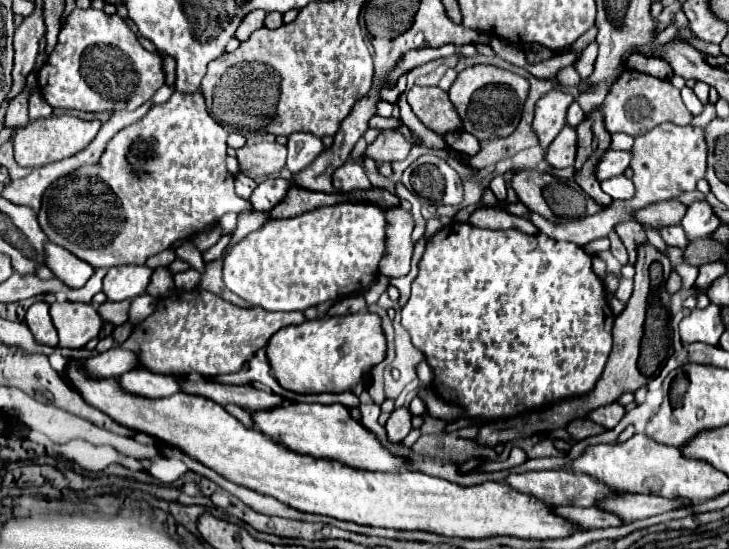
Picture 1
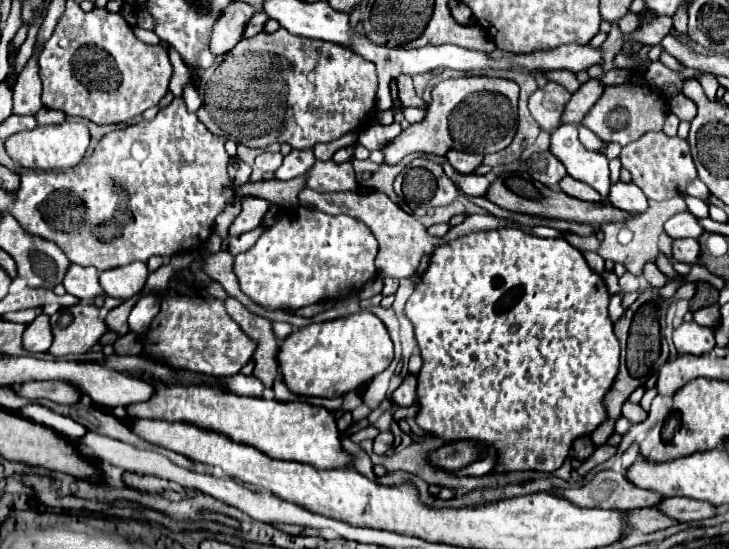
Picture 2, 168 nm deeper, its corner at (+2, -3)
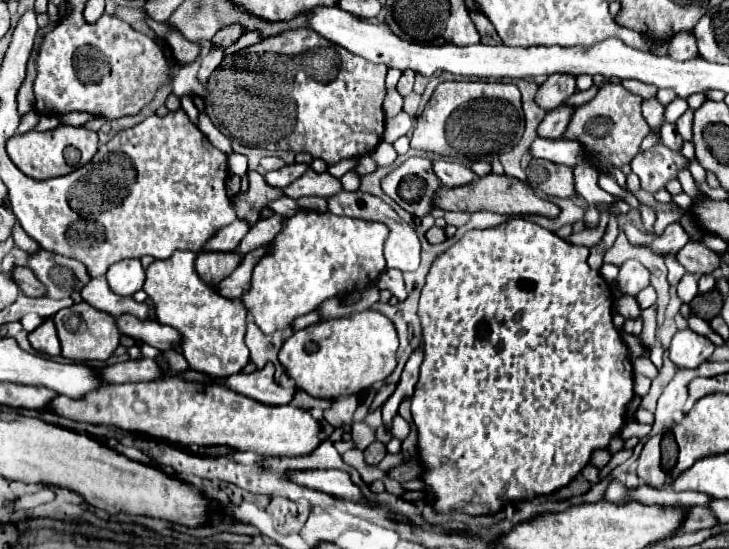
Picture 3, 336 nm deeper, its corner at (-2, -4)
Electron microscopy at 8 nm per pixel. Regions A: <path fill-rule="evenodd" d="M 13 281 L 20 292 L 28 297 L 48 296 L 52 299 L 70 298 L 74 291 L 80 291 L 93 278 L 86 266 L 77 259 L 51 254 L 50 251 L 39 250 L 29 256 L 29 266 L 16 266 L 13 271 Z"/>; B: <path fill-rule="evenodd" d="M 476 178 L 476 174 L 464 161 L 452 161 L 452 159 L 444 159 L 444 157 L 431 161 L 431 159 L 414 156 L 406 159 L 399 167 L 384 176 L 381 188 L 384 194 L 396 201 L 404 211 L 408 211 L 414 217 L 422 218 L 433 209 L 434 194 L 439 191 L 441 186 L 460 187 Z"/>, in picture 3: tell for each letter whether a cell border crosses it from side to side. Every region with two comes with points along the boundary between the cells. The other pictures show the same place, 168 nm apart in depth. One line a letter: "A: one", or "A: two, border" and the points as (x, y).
A: two, border (29, 266), (44, 286), (46, 295)
B: two, border (431, 161), (430, 168), (441, 185)

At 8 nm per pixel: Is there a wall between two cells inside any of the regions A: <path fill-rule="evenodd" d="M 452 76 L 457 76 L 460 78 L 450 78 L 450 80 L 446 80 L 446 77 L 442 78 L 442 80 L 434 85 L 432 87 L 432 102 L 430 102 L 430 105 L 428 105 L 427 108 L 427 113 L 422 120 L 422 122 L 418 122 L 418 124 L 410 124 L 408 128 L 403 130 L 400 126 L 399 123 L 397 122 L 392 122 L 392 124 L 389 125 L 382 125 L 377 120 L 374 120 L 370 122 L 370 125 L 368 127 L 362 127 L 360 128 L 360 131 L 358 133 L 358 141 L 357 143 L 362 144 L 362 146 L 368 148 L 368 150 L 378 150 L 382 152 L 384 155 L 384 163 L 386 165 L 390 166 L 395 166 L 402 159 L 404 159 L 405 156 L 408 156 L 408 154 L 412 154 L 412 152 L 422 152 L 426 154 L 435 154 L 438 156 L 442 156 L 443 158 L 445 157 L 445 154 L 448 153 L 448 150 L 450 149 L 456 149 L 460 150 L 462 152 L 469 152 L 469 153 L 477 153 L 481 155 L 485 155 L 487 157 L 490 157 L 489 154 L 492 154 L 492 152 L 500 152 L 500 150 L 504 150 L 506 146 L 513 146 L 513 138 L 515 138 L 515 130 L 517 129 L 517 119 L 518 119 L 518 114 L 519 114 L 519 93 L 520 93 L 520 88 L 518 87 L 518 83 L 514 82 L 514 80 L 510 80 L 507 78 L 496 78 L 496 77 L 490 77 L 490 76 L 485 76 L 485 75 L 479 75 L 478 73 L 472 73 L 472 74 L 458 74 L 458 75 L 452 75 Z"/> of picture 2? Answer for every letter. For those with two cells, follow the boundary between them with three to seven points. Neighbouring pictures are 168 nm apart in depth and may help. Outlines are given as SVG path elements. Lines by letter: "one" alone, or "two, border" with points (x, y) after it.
A: two, border (402, 129), (400, 133), (384, 142), (378, 148)

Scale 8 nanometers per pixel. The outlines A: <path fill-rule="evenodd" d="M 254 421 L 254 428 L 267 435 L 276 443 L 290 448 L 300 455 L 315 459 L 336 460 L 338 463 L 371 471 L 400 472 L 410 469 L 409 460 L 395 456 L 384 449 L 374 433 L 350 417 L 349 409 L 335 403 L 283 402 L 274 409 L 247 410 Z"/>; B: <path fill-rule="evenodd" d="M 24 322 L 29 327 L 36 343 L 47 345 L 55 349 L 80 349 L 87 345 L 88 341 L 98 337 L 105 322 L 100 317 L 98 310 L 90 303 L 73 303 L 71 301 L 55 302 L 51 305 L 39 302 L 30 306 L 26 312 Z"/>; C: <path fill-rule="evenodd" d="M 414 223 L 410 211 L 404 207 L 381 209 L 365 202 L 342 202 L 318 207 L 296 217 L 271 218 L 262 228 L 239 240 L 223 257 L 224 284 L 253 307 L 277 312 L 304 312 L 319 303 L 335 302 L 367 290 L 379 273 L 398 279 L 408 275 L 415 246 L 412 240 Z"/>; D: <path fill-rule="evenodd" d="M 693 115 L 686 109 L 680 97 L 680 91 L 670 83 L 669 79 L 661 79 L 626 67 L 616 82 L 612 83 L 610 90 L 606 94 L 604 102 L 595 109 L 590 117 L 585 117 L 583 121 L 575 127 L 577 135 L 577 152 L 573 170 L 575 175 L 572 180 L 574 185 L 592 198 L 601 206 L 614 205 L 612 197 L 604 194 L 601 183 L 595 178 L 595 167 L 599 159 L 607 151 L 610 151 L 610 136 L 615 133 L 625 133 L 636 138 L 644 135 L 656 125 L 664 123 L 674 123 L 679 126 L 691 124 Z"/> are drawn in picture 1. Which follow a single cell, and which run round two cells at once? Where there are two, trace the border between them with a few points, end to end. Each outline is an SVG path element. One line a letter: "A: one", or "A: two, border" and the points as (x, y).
A: one
B: two, border (50, 305), (48, 311), (58, 338), (57, 348)
C: two, border (383, 209), (386, 227), (384, 229), (383, 254), (378, 261), (379, 272)
D: two, border (599, 109), (603, 127), (610, 135)

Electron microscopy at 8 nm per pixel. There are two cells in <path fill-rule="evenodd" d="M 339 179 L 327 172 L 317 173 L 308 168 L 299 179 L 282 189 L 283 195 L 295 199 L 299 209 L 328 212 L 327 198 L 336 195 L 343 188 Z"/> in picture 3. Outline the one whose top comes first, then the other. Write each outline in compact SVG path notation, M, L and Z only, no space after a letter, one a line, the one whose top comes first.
M308 168L299 179L290 183L289 186L282 189L283 195L291 199L300 199L301 197L332 197L343 188L339 179L329 175L327 172L317 173Z
M301 197L300 199L297 199L297 204L299 209L305 209L307 210L313 210L319 213L326 213L328 212L328 203L327 198L324 197Z

